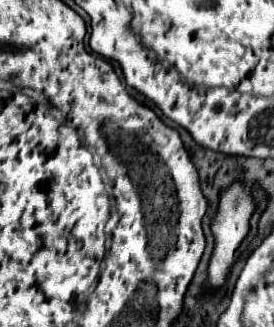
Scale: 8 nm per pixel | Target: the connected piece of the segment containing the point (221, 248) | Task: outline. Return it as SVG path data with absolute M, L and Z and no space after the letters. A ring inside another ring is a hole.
M235 182L231 188L227 188L221 194L219 214L215 216L215 220L211 224L211 230L215 234L215 250L213 250L213 258L211 258L211 266L209 266L209 286L211 288L219 288L219 286L225 284L229 266L235 261L235 250L237 250L237 246L241 244L241 240L245 238L245 234L249 230L249 218L251 218L253 210L255 210L255 206L253 206L251 192L243 184Z

